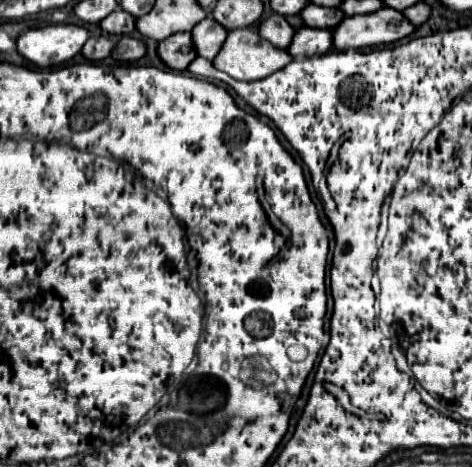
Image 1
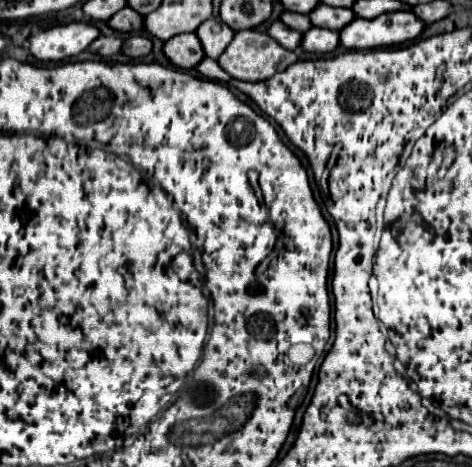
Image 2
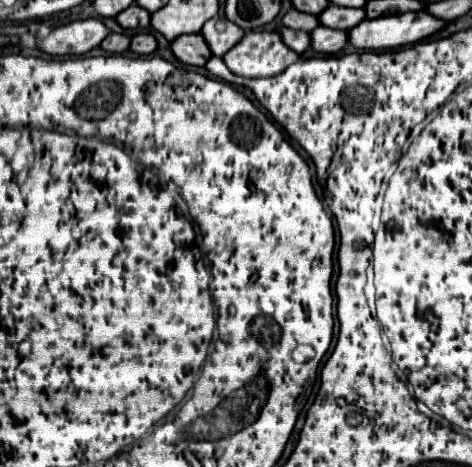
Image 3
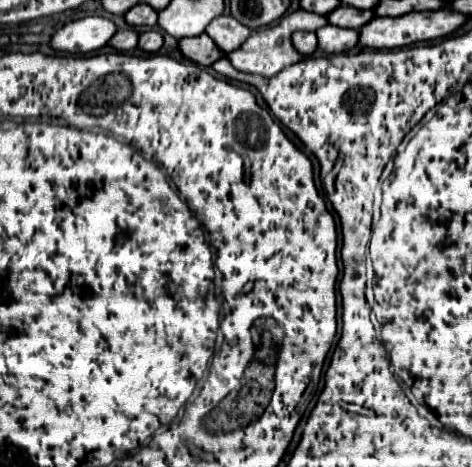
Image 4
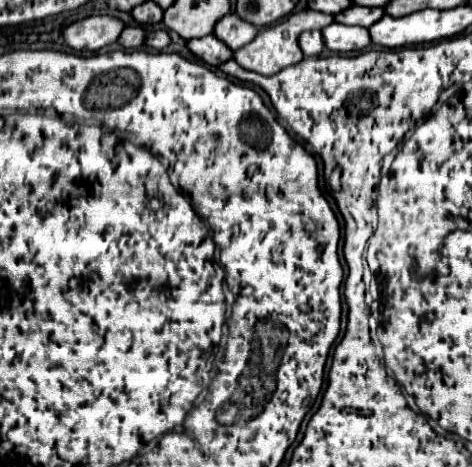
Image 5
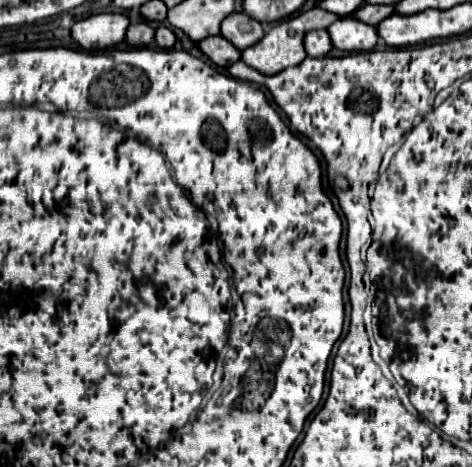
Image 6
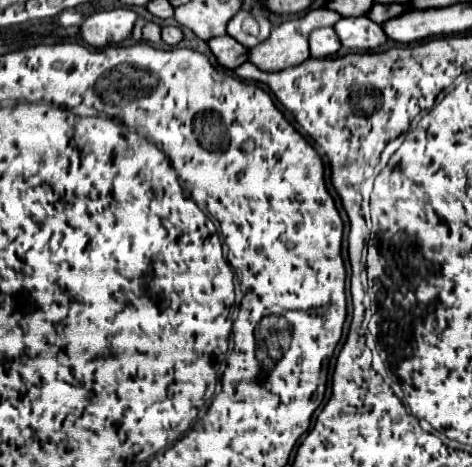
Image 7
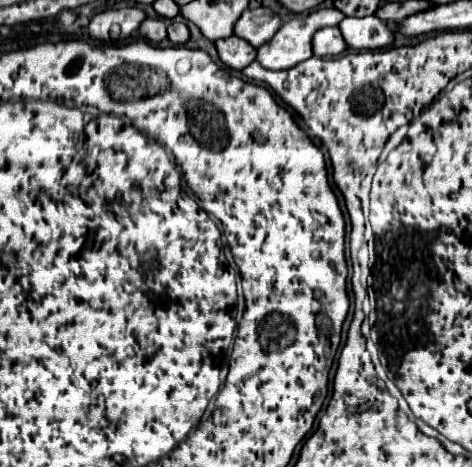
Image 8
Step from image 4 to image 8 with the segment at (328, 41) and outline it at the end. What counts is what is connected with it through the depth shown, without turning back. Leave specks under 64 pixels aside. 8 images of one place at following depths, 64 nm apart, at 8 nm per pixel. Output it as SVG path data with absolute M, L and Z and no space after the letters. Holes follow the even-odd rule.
M376 16L366 18L344 18L338 24L346 44L354 50L378 50L390 46L394 32L388 24L380 22Z

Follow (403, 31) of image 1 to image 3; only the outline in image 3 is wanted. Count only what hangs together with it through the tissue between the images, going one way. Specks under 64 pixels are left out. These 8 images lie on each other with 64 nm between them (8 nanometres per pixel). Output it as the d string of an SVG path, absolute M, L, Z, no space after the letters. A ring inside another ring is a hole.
M424 10L380 16L376 20L366 18L356 24L356 28L348 30L348 42L360 50L388 50L418 42L444 28L444 24L444 20L438 20Z

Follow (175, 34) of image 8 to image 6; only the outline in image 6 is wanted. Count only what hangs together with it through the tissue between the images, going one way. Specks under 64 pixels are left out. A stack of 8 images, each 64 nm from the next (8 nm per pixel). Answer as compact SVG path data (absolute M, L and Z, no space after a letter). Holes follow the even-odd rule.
M158 26L156 28L156 36L154 36L154 40L156 40L156 44L160 46L160 48L172 48L172 44L174 44L174 34L172 34L172 30L170 28L166 28L166 26Z

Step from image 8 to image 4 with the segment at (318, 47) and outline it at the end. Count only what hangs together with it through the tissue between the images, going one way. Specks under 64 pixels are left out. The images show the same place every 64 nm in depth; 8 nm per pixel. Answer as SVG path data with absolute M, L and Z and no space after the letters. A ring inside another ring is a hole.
M294 32L292 34L292 44L294 48L302 54L302 56L308 56L316 50L316 34L314 32Z

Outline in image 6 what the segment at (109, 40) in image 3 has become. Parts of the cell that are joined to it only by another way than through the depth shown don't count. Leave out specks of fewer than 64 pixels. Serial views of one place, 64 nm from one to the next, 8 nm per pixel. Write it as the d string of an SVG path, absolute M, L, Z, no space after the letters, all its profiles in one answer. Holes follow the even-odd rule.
M146 22L140 24L132 24L126 32L126 44L130 46L148 46L154 42L154 28L148 26Z

